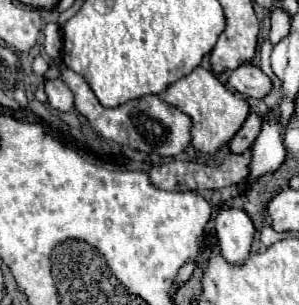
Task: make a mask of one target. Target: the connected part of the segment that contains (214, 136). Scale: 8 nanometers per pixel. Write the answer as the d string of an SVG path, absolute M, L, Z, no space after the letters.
M197 66L191 74L183 76L181 80L173 82L165 92L163 92L163 100L177 106L181 112L189 114L193 120L193 128L191 128L191 144L207 154L215 154L221 146L225 146L235 134L237 130L243 126L247 114L249 114L249 104L235 92L227 90L215 76L211 70Z

